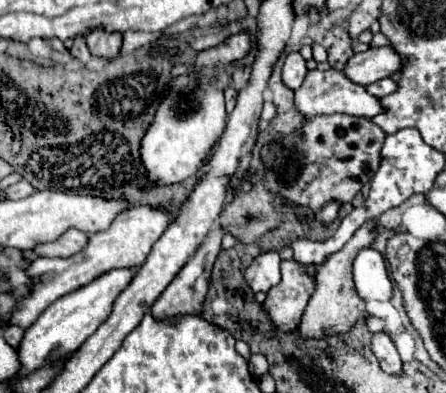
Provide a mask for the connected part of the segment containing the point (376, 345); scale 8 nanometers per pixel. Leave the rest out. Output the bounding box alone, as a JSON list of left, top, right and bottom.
[372,331,402,373]

